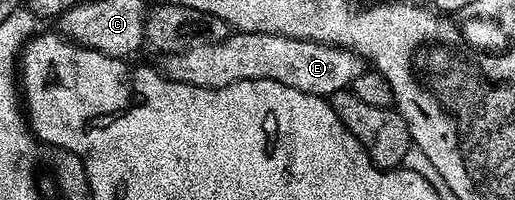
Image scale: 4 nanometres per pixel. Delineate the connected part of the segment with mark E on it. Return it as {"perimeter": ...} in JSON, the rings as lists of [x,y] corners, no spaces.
{"perimeter":[[[233,32],[222,42],[202,40],[178,54],[166,54],[160,61],[159,69],[166,78],[199,88],[214,90],[223,88],[227,84],[235,84],[239,80],[275,80],[279,84],[287,84],[287,88],[299,88],[299,92],[307,92],[320,98],[329,98],[335,92],[350,89],[355,76],[359,76],[367,68],[366,63],[355,51],[347,50],[344,46],[332,46],[326,42],[308,42],[267,32]]]}

